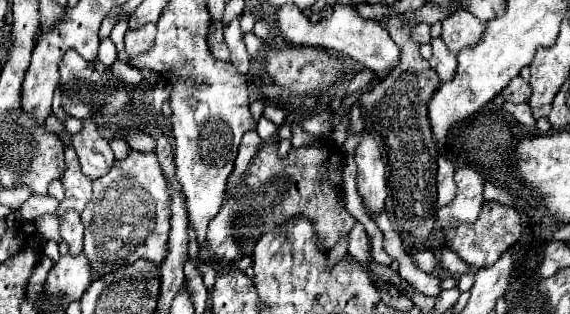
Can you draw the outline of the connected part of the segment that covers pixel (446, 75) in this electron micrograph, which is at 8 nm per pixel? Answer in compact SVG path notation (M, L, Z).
M433 38L431 46L433 46L433 56L429 60L431 68L437 72L441 82L451 80L455 74L455 68L457 68L457 54L449 54L449 50L447 50L445 42L441 42L441 38Z

